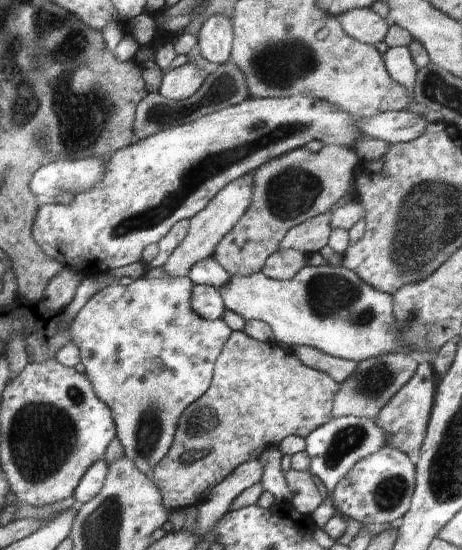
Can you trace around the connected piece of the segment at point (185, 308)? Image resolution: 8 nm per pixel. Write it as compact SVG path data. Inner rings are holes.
M143 276L129 285L112 283L83 305L69 328L71 343L79 349L80 362L85 366L84 373L92 381L92 388L112 408L119 433L117 438L123 446L124 455L135 464L133 468L148 476L173 444L183 410L212 386L217 359L232 336L232 327L226 320L205 320L192 308L194 286L188 276Z

